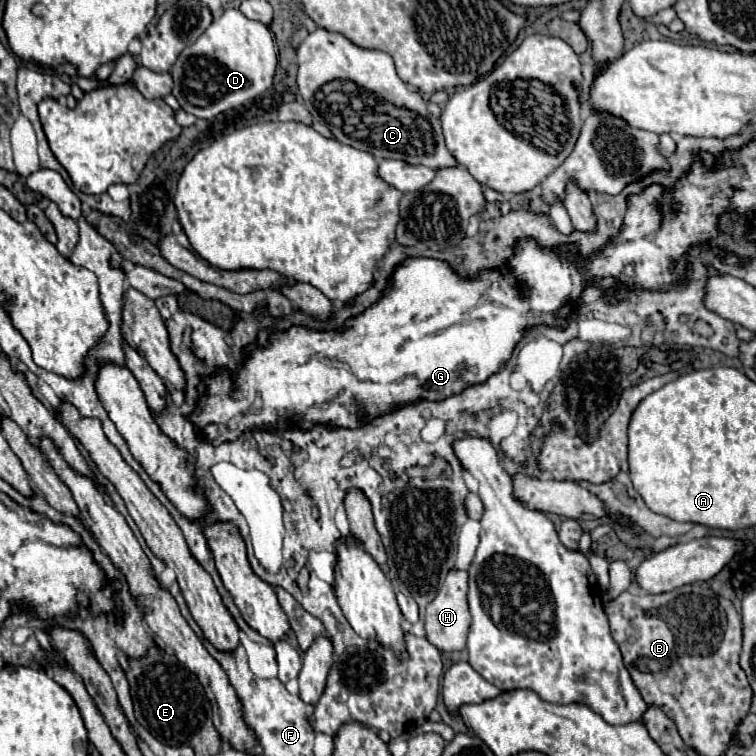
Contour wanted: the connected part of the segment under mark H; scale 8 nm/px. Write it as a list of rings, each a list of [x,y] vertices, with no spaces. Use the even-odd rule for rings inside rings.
[[[450,571],[436,599],[426,607],[426,639],[438,651],[462,651],[466,647],[466,635],[470,627],[470,611],[466,603],[468,591],[468,573],[466,571]]]

